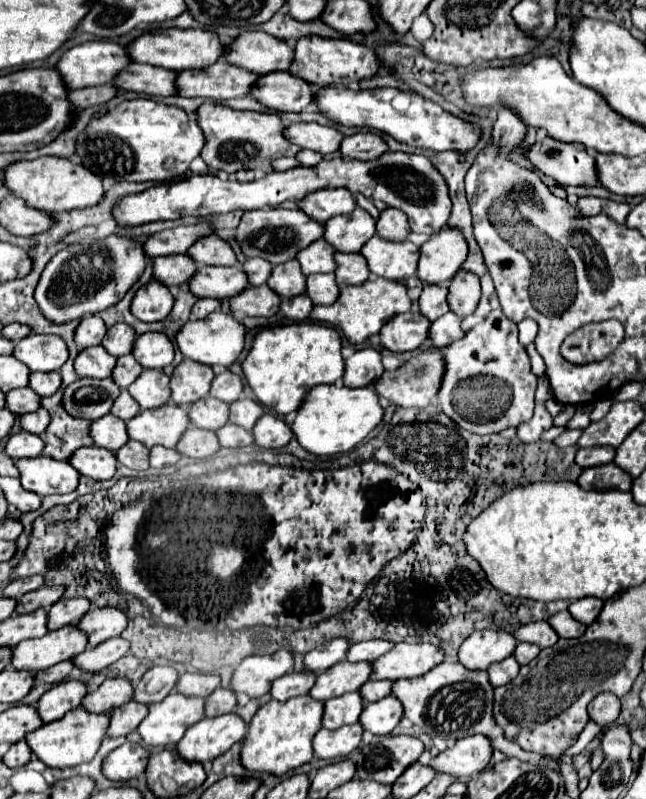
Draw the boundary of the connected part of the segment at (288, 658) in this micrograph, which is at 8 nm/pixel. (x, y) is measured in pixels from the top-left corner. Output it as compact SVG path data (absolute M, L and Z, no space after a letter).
M286 647L278 649L274 655L246 657L232 677L232 689L236 693L246 693L250 697L262 697L270 691L272 681L286 675L294 667L294 653Z

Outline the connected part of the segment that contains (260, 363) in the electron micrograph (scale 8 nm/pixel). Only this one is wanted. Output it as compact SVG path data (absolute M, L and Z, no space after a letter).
M312 321L266 327L254 337L248 357L242 361L242 371L256 399L278 415L298 411L312 387L336 383L344 375L342 337L336 329Z

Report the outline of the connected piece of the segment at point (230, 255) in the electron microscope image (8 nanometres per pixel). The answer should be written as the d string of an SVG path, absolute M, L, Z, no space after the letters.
M208 235L198 239L188 249L188 255L198 265L238 265L238 259L232 247L218 235Z

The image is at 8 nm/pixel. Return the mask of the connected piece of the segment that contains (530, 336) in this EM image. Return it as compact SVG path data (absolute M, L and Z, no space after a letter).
M524 319L524 321L518 323L518 329L520 329L520 341L522 341L522 345L528 347L534 341L534 337L536 337L538 325L534 325L534 321L530 321L530 319Z

